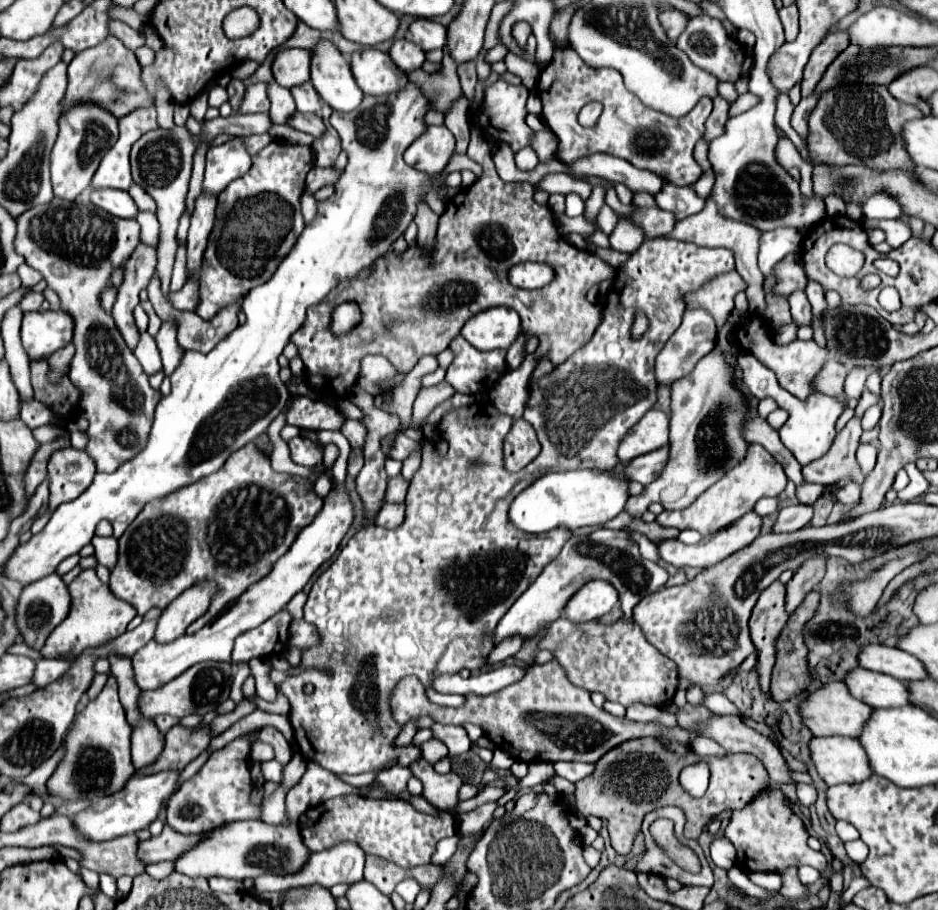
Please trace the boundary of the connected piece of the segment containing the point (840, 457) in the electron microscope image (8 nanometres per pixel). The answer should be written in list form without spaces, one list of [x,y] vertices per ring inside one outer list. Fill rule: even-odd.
[[[853,417],[843,427],[843,431],[837,433],[829,453],[825,453],[821,459],[815,459],[803,467],[803,481],[831,487],[835,481],[843,477],[851,477],[853,481],[863,483],[865,477],[855,461],[855,451],[859,447],[861,431],[863,431],[861,421]]]

